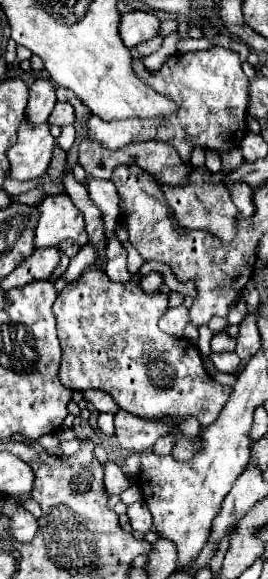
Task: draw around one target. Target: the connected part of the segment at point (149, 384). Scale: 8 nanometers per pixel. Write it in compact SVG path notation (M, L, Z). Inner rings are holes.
M89 265L83 269L81 277L67 285L53 305L53 313L57 319L57 333L63 349L61 369L59 369L59 381L73 391L83 389L103 389L107 391L115 403L139 417L145 419L163 419L173 417L177 423L183 419L197 417L201 427L211 425L223 405L227 403L231 395L231 387L219 385L209 377L209 373L203 367L203 359L199 355L199 349L183 337L173 337L163 333L157 327L157 321L161 315L169 309L167 295L163 293L145 293L137 281L129 281L127 285L119 285L109 281L105 271L97 269L95 265Z

